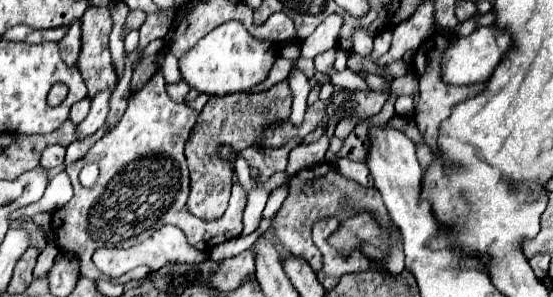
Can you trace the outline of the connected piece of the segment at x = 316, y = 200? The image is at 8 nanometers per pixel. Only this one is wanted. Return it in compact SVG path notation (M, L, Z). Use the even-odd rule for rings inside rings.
M323 163L321 165L315 165L311 169L303 169L299 171L297 175L291 177L289 181L289 195L287 199L283 201L281 209L277 211L277 215L273 217L271 221L271 227L277 235L277 239L283 243L283 247L295 255L295 257L301 257L305 259L313 271L321 269L321 251L313 245L313 239L311 239L311 227L317 223L317 221L323 221L323 219L329 219L329 217L339 217L339 219L345 219L345 213L339 211L339 201L345 197L345 199L351 199L351 205L355 209L361 209L361 211L367 211L371 213L371 217L383 227L383 229L391 229L391 241L397 241L401 237L399 229L391 223L391 217L383 205L383 199L381 199L381 193L379 191L371 191L371 189L365 189L363 185L359 185L357 181L353 179L347 179L343 177L335 167L327 167L327 173L323 173Z

